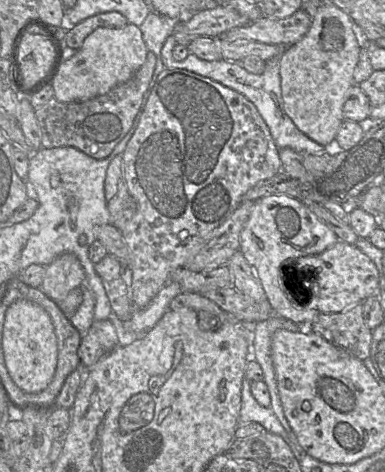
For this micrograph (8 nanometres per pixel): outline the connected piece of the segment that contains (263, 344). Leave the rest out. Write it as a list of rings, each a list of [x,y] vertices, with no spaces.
[[[273,316],[264,321],[255,323],[254,325],[254,339],[253,339],[253,353],[254,360],[262,367],[264,378],[271,398],[271,409],[284,427],[288,438],[292,443],[297,443],[297,438],[290,427],[281,405],[279,391],[276,381],[275,369],[271,358],[271,340],[273,334],[280,329],[285,329],[293,332],[298,331],[298,327],[292,324],[289,320]]]

